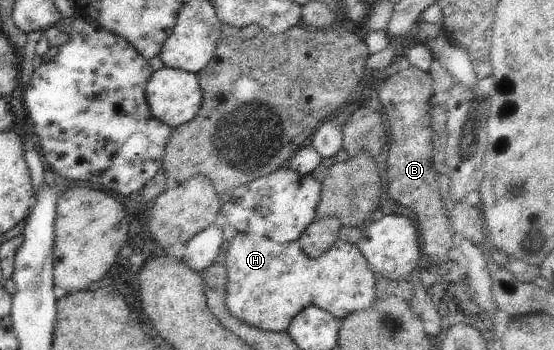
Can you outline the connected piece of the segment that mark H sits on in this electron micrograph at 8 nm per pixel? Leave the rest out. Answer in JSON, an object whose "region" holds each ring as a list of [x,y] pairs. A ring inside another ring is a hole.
{"region":[[[237,233],[222,258],[227,269],[225,304],[239,321],[264,331],[287,332],[295,315],[313,304],[315,260],[305,255],[298,241],[280,244],[255,233]]]}

